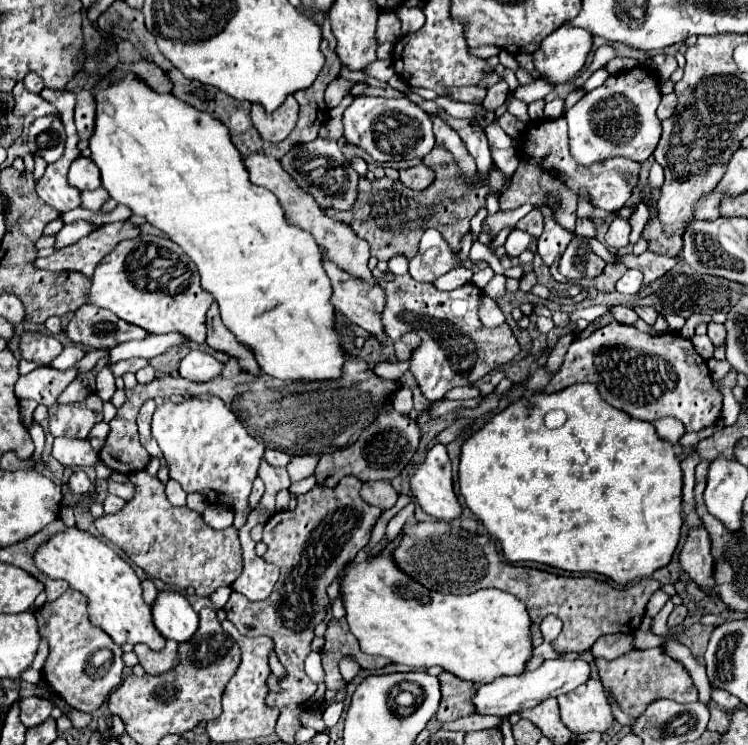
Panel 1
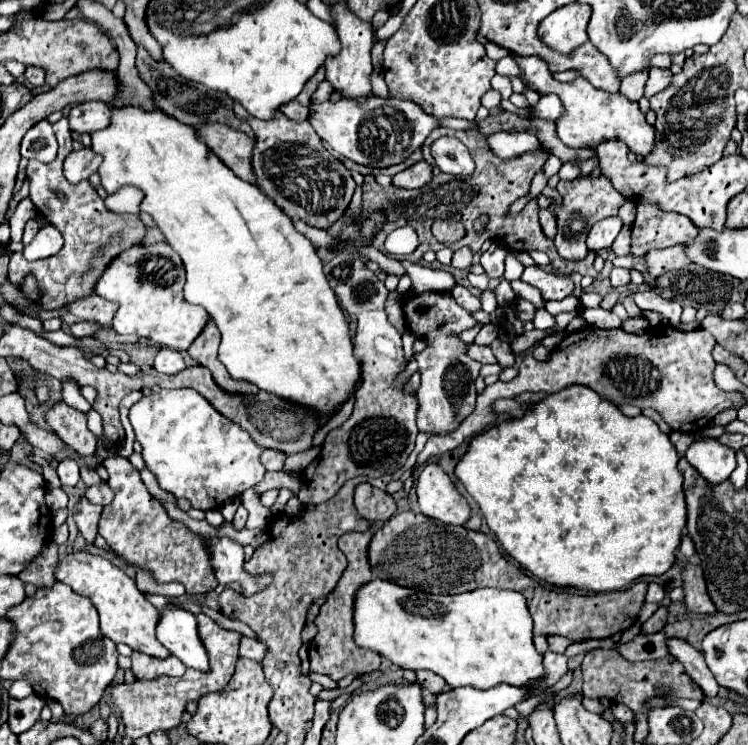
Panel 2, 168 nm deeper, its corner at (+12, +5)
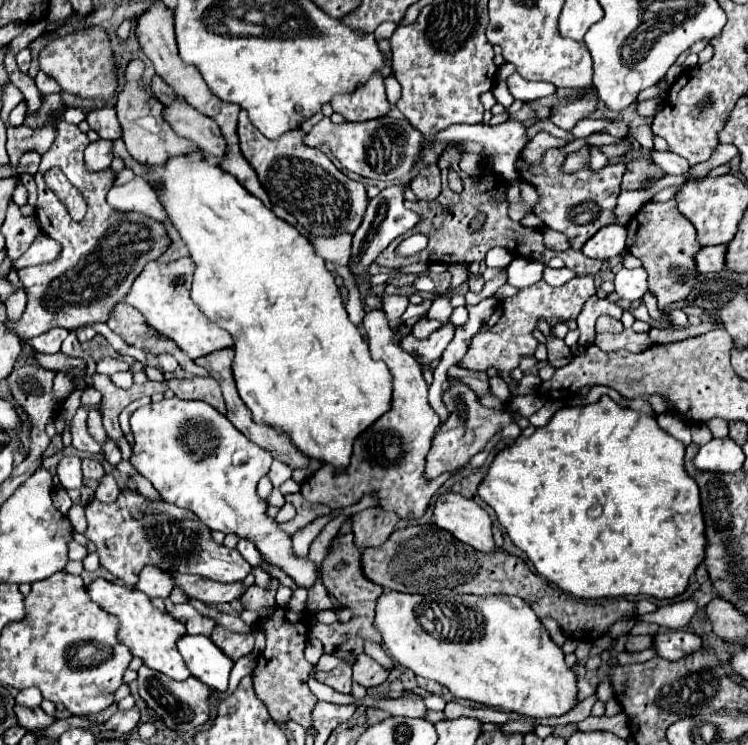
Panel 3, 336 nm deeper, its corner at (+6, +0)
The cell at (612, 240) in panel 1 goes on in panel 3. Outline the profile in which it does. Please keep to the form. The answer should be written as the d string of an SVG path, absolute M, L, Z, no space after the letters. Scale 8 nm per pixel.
M606 225L596 235L592 235L584 245L582 253L590 259L608 261L618 257L626 249L626 227L620 225Z

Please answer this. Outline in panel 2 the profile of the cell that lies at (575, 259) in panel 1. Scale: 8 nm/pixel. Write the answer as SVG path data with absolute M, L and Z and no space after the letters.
M576 178L572 182L558 182L558 194L562 196L564 204L560 208L550 206L550 210L558 216L558 234L554 238L556 250L564 260L584 260L588 254L588 246L584 238L588 236L588 230L600 220L608 216L616 216L618 208L626 200L620 192L614 190L614 186L608 182L608 178Z

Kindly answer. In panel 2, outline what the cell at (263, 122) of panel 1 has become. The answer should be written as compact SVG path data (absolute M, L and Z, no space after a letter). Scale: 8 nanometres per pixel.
M234 102L234 114L238 120L246 120L256 134L252 166L258 176L258 188L262 188L290 218L300 218L316 228L328 228L352 200L356 182L348 168L322 146L320 136L314 134L310 124L296 124L280 114L280 110L276 110L272 120L258 120L238 102Z

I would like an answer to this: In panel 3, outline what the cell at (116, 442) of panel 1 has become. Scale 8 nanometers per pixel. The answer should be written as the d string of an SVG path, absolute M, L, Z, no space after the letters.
M96 373L92 379L94 379L94 389L98 389L102 393L100 409L102 409L102 417L104 417L104 429L110 439L118 441L124 437L124 433L118 425L118 415L126 405L130 405L132 401L146 395L146 385L132 385L130 389L118 389L106 375Z

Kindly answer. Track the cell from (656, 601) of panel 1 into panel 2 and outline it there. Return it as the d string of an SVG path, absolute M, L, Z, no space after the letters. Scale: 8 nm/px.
M650 582L648 594L646 594L646 602L662 602L664 596L666 596L664 588L660 584L656 584L656 582Z

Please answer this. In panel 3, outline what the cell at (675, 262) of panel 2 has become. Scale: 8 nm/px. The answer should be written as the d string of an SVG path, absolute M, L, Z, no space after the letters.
M716 245L716 247L702 247L702 251L696 255L696 267L698 273L718 273L724 269L724 259L726 259L726 247Z

